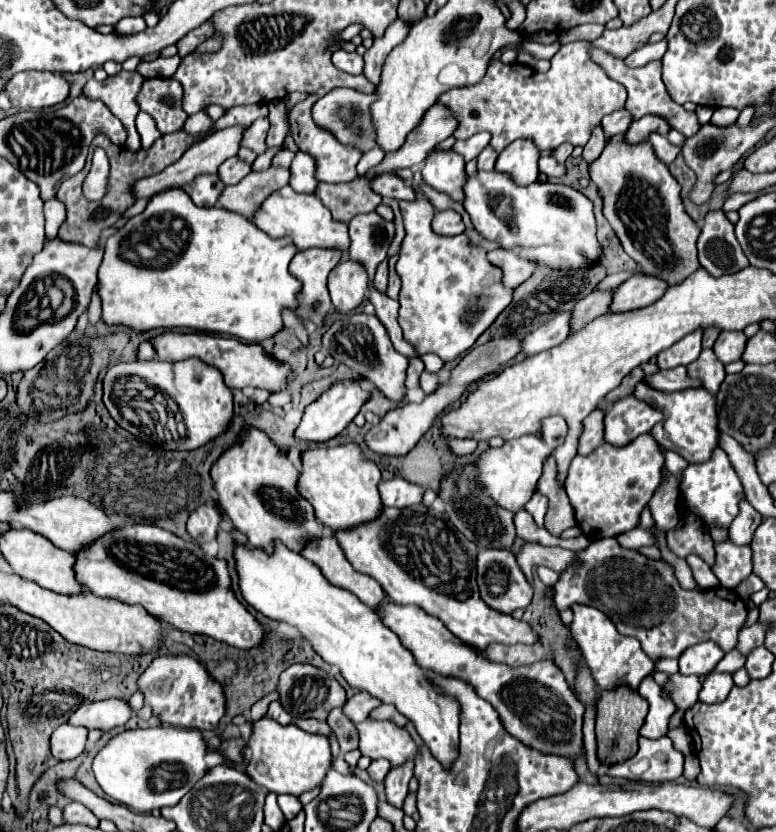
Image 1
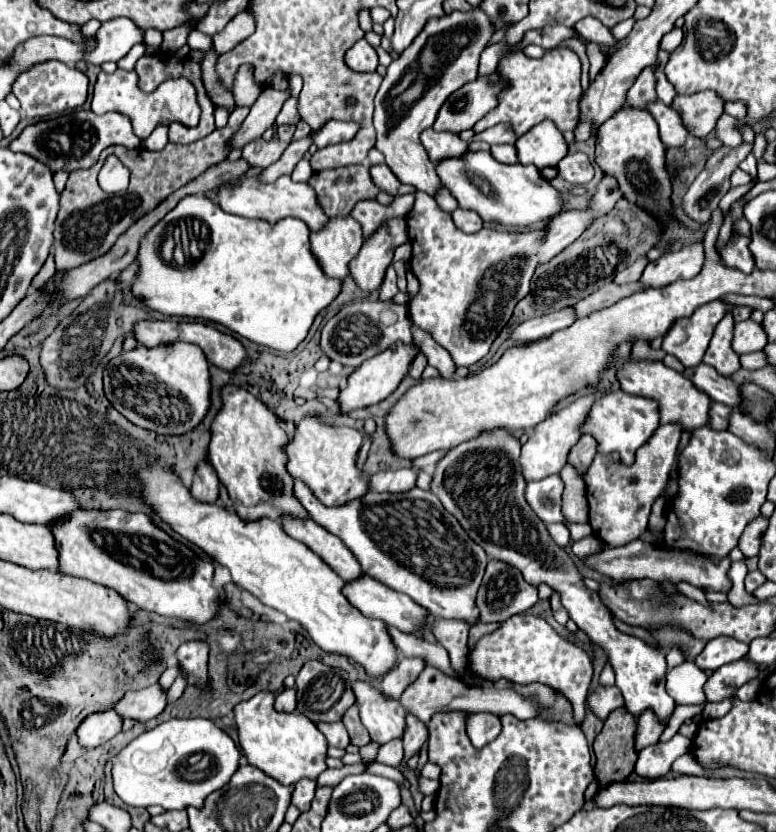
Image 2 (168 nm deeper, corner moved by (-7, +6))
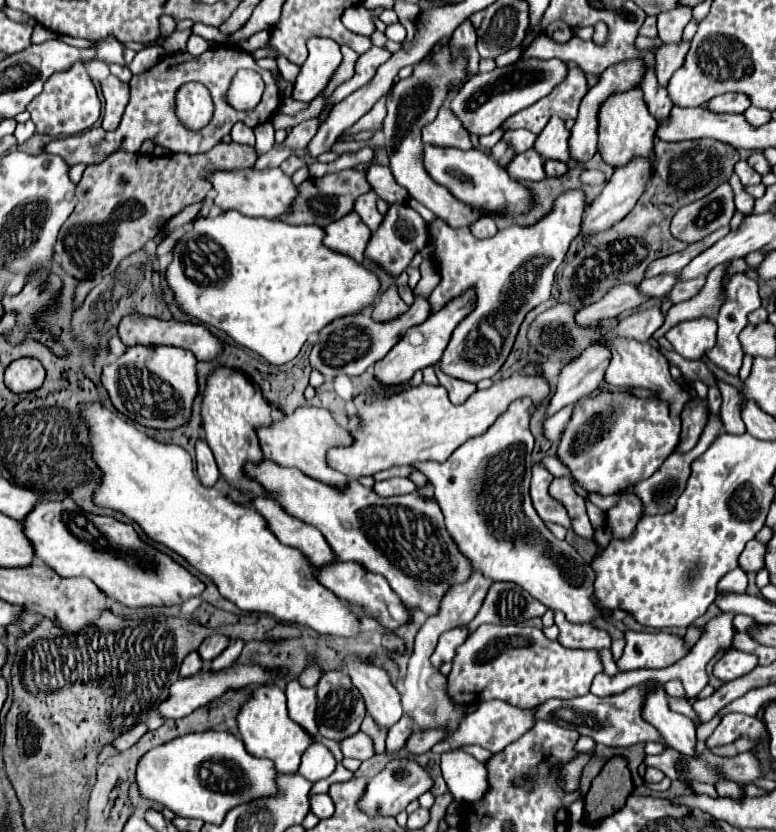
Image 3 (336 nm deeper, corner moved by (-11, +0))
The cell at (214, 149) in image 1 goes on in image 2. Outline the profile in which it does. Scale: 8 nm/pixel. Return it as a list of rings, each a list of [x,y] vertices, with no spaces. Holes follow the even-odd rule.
[[[265,88],[257,100],[257,104],[251,106],[251,112],[247,120],[243,122],[243,132],[231,140],[231,148],[245,146],[251,140],[257,140],[269,126],[275,124],[275,118],[283,106],[283,102],[291,96],[291,90],[269,90]]]

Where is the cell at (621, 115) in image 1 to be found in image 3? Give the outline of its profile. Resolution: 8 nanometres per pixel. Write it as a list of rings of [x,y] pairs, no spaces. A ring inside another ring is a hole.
[[[689,42],[681,44],[663,44],[655,54],[655,76],[659,78],[659,86],[667,86],[671,74],[681,68],[683,58],[689,50]]]

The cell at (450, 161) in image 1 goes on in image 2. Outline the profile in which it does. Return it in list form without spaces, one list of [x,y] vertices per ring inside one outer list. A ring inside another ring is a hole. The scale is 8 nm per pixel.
[[[427,128],[421,132],[421,142],[431,158],[431,162],[439,162],[443,158],[451,156],[463,156],[467,152],[467,142],[459,138],[455,132],[437,132],[433,128]]]

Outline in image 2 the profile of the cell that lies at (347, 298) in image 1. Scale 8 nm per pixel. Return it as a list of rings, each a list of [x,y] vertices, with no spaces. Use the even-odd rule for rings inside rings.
[[[391,218],[375,230],[375,234],[365,240],[355,260],[351,260],[351,276],[357,286],[367,292],[377,290],[385,278],[385,270],[393,262],[395,248],[405,242],[409,242],[405,218]]]

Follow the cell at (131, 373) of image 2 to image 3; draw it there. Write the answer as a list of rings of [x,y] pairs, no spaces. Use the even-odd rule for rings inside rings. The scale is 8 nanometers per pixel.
[[[133,346],[117,362],[103,366],[103,386],[113,406],[129,420],[147,428],[175,430],[191,420],[193,400],[199,392],[195,366],[195,356],[183,348]]]

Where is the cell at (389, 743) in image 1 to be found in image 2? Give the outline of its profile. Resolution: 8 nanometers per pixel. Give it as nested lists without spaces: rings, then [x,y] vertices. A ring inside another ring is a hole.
[[[355,680],[353,692],[357,696],[357,704],[361,708],[361,722],[371,734],[373,742],[385,744],[393,738],[403,736],[403,706],[399,700],[387,698],[379,688],[369,682]]]

